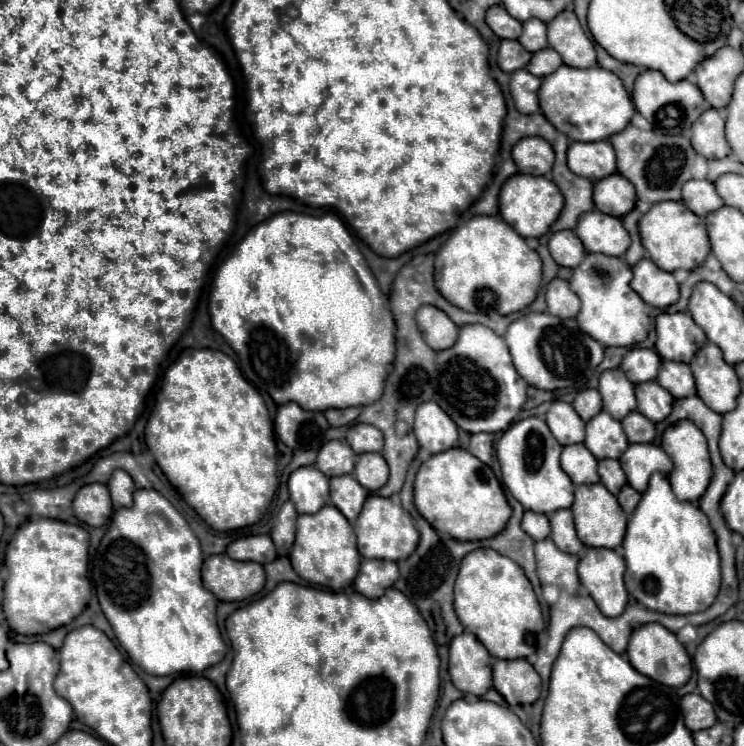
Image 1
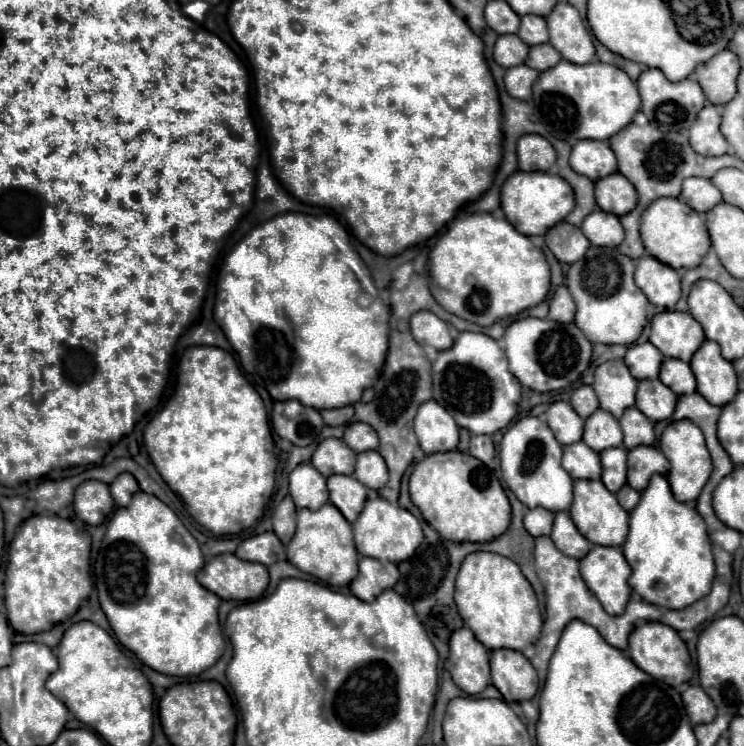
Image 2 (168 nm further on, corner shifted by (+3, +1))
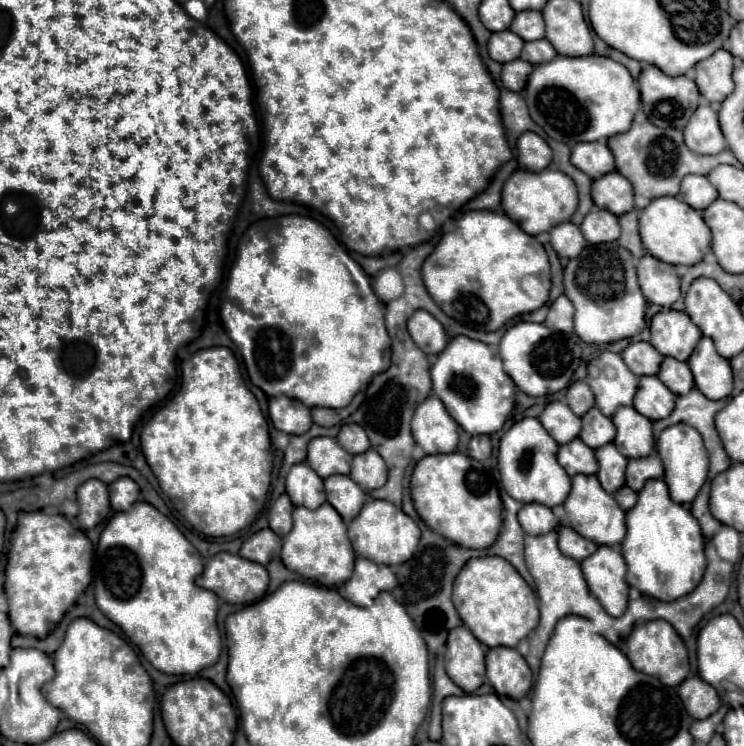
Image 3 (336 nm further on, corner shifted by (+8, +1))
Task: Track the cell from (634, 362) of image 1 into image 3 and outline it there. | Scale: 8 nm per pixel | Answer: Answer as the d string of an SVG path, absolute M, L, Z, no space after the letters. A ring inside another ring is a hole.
M632 342L622 352L622 358L636 376L652 376L658 374L664 356L658 354L658 350L648 342Z

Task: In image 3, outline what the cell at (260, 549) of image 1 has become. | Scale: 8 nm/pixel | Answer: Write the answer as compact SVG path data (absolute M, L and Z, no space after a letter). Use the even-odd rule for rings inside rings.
M264 528L242 544L240 556L258 564L268 564L272 556L280 552L280 546L282 546L282 538L278 538L278 534L274 534L270 528Z

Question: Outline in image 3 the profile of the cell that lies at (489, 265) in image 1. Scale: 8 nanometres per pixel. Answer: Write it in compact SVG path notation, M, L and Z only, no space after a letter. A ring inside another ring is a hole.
M472 210L458 218L456 228L446 232L434 252L426 258L422 278L428 294L450 318L482 332L496 332L512 318L542 308L550 294L550 262L544 246L534 236L526 234L516 222L510 222L506 214L490 210Z

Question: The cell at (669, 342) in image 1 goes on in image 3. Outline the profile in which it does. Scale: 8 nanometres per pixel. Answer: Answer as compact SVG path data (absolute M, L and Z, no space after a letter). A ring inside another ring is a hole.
M662 310L650 322L652 340L650 344L664 356L676 360L688 360L694 352L694 346L702 338L702 332L686 312Z

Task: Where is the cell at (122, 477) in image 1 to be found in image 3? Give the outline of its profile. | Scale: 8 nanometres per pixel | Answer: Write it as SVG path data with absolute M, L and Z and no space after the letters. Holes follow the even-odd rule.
M118 478L116 482L108 484L108 492L110 492L112 508L118 512L126 510L126 506L132 506L134 502L140 500L140 488L130 478Z

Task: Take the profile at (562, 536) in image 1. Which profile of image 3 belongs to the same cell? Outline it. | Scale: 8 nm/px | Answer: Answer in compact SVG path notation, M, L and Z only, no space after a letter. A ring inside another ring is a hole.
M562 526L560 528L560 538L558 538L558 546L562 550L562 554L574 558L574 560L584 560L590 554L594 554L594 550L598 550L596 542L590 542L588 538L582 538L578 532L574 532L570 526Z

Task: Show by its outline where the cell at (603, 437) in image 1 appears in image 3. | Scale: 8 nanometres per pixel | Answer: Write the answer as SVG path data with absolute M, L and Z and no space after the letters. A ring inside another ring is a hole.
M598 408L588 410L582 416L582 432L580 438L590 446L590 448L600 448L608 442L614 440L614 424L610 418L606 418Z

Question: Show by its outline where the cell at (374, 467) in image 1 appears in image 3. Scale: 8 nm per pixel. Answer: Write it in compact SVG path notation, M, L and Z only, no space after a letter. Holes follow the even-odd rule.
M368 450L354 456L350 478L354 478L354 482L358 482L362 490L370 492L370 490L382 488L386 484L386 476L388 476L386 464L382 462L382 456L378 452Z

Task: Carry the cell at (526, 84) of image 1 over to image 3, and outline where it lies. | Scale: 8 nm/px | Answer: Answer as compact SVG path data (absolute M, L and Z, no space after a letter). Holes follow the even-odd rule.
M520 58L514 62L506 62L502 66L502 84L512 92L520 92L526 86L526 78L530 76L530 72L530 62L522 62Z

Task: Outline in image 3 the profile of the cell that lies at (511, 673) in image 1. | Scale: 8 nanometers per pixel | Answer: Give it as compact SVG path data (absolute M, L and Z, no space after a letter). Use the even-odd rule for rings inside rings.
M490 648L486 652L486 676L498 696L520 700L532 686L532 672L516 648Z

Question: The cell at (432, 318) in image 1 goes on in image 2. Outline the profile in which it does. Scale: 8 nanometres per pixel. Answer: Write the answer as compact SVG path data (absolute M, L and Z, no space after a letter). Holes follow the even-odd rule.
M421 310L411 316L411 334L417 344L433 346L437 350L447 350L453 344L451 326L429 310Z

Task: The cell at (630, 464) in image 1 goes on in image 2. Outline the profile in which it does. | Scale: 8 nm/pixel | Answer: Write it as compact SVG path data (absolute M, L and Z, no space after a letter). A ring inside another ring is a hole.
M637 446L627 450L627 484L639 492L647 488L653 474L667 474L669 462L655 446Z

